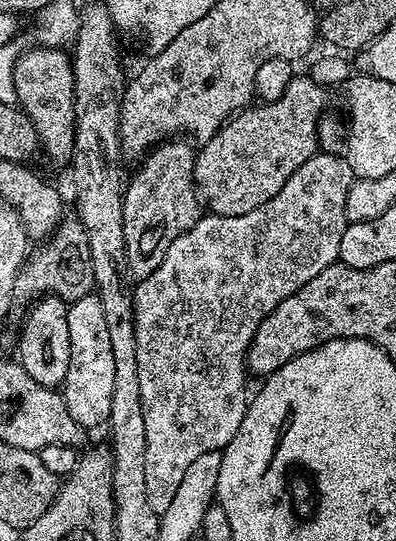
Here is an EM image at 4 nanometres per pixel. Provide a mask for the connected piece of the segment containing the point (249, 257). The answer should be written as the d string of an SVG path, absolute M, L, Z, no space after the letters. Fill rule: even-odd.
M316 154L308 161L304 161L304 165L300 165L300 169L296 169L296 173L288 177L284 189L280 189L280 193L276 193L272 201L260 205L260 209L252 209L252 213L244 213L240 217L224 217L213 213L203 214L198 223L192 225L192 229L188 229L183 235L176 237L176 241L172 241L172 249L168 249L164 261L160 261L158 268L147 279L137 280L133 292L134 320L136 321L136 370L140 373L140 401L144 405L144 433L146 434L144 485L154 511L161 513L164 509L168 509L172 497L176 497L176 489L180 489L180 481L184 477L184 472L192 466L192 461L196 461L196 457L201 457L203 453L221 451L228 445L228 441L232 441L232 437L236 437L240 429L240 421L244 421L244 413L248 406L246 354L250 349L256 329L260 329L260 321L264 321L268 313L272 313L272 309L276 309L276 305L284 301L284 297L292 297L292 293L308 285L308 281L312 281L316 273L339 262L340 237L344 237L344 229L347 224L348 189L353 185L354 180L352 169L349 168L348 161L341 154Z

